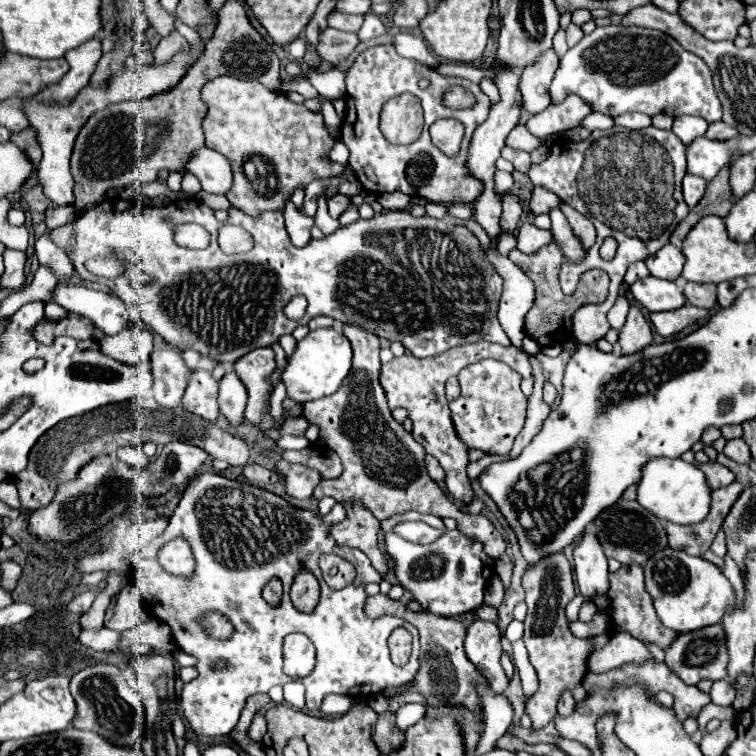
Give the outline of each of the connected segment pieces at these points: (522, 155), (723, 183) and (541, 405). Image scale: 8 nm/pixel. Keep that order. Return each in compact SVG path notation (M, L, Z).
M505 146L505 148L501 150L501 156L503 156L505 160L509 160L519 172L527 174L527 170L529 170L529 166L531 166L531 158L529 158L527 152L523 152L523 150L513 150L513 148Z
M723 166L723 170L719 170L721 174L717 174L709 184L707 184L707 190L705 190L705 196L701 198L701 202L689 210L687 218L677 226L677 234L681 238L687 236L687 232L705 216L709 214L715 214L715 216L721 216L725 218L733 206L733 192L731 192L731 186L729 186L729 168L731 166Z
M531 356L531 364L533 364L533 376L537 378L535 380L535 388L533 388L533 394L529 396L529 404L527 404L527 420L525 420L525 426L523 430L519 432L519 436L515 438L515 444L513 444L513 450L509 456L505 456L503 460L507 458L515 458L521 454L521 450L533 440L533 436L541 430L541 424L543 420L549 416L551 412L551 406L547 402L543 402L541 398L541 386L543 386L543 374L541 374L541 364Z

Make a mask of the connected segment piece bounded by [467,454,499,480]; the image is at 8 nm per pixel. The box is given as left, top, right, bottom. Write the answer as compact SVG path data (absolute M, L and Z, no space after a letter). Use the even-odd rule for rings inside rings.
M485 454L483 458L479 458L479 460L475 460L475 462L469 462L469 464L467 464L467 476L469 476L471 480L475 480L491 462L497 462L497 460L499 460L497 456L487 456L487 454Z

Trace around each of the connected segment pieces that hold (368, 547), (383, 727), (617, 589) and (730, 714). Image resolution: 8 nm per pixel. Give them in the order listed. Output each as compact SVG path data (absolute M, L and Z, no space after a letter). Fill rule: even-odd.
M347 502L346 507L347 518L331 526L331 536L339 546L349 546L365 552L379 574L385 574L387 556L377 546L379 520L373 518L373 514L369 514L369 510L365 510L361 504Z
M391 714L379 716L375 732L373 732L373 740L381 754L389 754L391 750L399 748L405 742L403 732L395 726L395 716L391 716Z
M625 566L619 572L611 574L611 588L609 588L609 598L611 598L611 628L619 632L629 632L637 640L645 644L655 644L663 652L677 640L677 632L665 628L661 620L657 618L657 612L653 608L653 600L647 594L645 588L645 578L641 574L641 566Z
M713 703L709 704L711 705L705 706L697 717L698 729L700 731L704 731L708 721L713 718L718 718L721 721L731 720L734 718L734 709L732 706L728 706L727 708L719 705L712 705Z

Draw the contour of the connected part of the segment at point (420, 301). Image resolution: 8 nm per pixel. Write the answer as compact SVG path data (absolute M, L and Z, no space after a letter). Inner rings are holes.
M189 198L189 200L177 200L177 202L171 202L167 206L143 206L143 208L137 208L135 204L129 206L127 202L123 200L105 200L101 202L99 206L95 208L89 208L87 212L79 214L75 222L67 224L67 226L61 226L61 228L55 228L53 230L53 238L59 242L59 244L69 244L73 242L73 264L75 264L75 270L79 276L87 278L87 270L85 270L85 260L89 258L95 258L95 256L107 256L109 252L113 250L119 250L123 258L131 256L131 270L139 270L139 272L145 272L153 278L151 286L141 286L135 278L133 272L127 272L125 276L119 276L115 280L111 280L111 290L115 294L119 294L119 298L135 308L139 312L139 318L145 322L147 328L151 328L155 334L159 334L167 344L171 344L173 348L177 350L195 350L199 352L201 356L207 356L211 358L213 362L237 362L241 356L245 356L247 352L255 350L255 348L261 348L261 346L271 346L275 342L279 342L279 338L283 334L291 334L295 326L301 326L301 324L307 324L311 318L315 316L331 316L333 320L341 322L341 324L355 324L355 326L361 326L363 330L369 330L373 332L375 336L379 338L385 338L389 342L395 342L399 340L413 356L417 358L425 358L425 356L435 356L435 354L441 354L453 346L459 346L459 344L469 344L469 342L497 342L497 344L509 344L507 340L507 334L501 330L501 324L497 320L497 302L499 302L499 292L501 292L501 280L499 280L499 274L497 270L493 268L493 264L487 260L487 254L485 250L479 246L479 240L475 238L475 234L471 230L467 230L465 226L453 226L453 224L445 224L441 220L435 220L431 216L423 216L423 218L413 218L409 212L385 212L385 214L375 214L371 220L357 220L345 228L337 228L333 234L321 238L321 240L309 240L307 246L303 248L297 248L291 244L289 236L287 236L287 230L285 230L285 222L283 222L283 212L261 212L257 218L253 216L247 216L245 212L239 210L239 226L243 226L245 230L249 230L249 234L253 234L253 240L255 240L255 246L251 252L247 254L225 254L219 244L217 244L217 230L221 226L221 222L215 220L213 216L213 210L203 204L201 200L195 200L195 198ZM181 222L197 222L201 226L205 226L209 232L211 232L211 244L207 250L189 250L189 248L181 248L181 246L175 246L173 240L171 240L171 232L173 232L173 226L181 224ZM293 296L305 296L307 298L307 312L301 320L291 320L285 316L283 308L287 306L287 302L293 298ZM457 320L463 320L463 336L455 334L455 322Z

